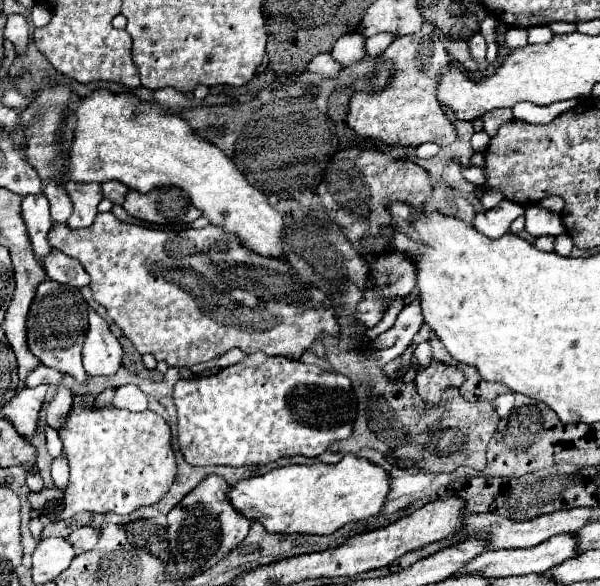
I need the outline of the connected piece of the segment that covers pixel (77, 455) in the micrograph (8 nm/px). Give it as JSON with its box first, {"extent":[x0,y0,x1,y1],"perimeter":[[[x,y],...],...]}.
{"extent":[56,406,177,521],"perimeter":[[[107,406],[101,410],[75,408],[67,414],[67,426],[59,432],[63,440],[63,450],[67,452],[71,476],[67,490],[64,491],[64,510],[56,521],[71,518],[79,512],[115,512],[115,514],[131,514],[139,506],[155,504],[171,486],[177,468],[175,456],[171,450],[171,428],[169,424],[155,412],[133,413],[115,406]]]}

